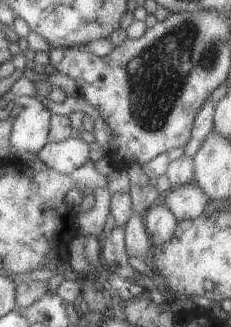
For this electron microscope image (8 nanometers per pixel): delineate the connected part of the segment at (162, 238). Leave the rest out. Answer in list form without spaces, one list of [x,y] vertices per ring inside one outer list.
[[[166,204],[151,206],[144,215],[144,223],[154,246],[168,242],[176,233],[178,219]]]

